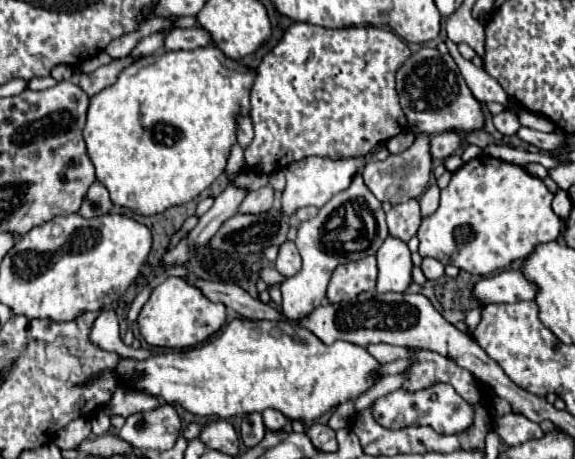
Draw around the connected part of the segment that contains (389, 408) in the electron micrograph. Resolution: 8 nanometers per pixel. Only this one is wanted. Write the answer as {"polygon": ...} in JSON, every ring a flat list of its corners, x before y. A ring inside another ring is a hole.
{"polygon":[[437,384,429,390,419,390,419,392,407,392,399,388,373,402,373,416,377,418,377,422,381,422,381,426,401,428,401,426,427,424,441,434,459,434,461,430,467,430,473,422,473,410,469,410,469,404,451,386,445,384],[431,394,437,394,437,400,431,400,429,398]]}

